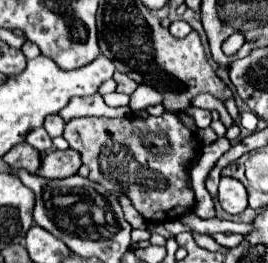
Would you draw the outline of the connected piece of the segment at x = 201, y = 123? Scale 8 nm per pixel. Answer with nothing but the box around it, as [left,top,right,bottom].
[188,106,212,128]

